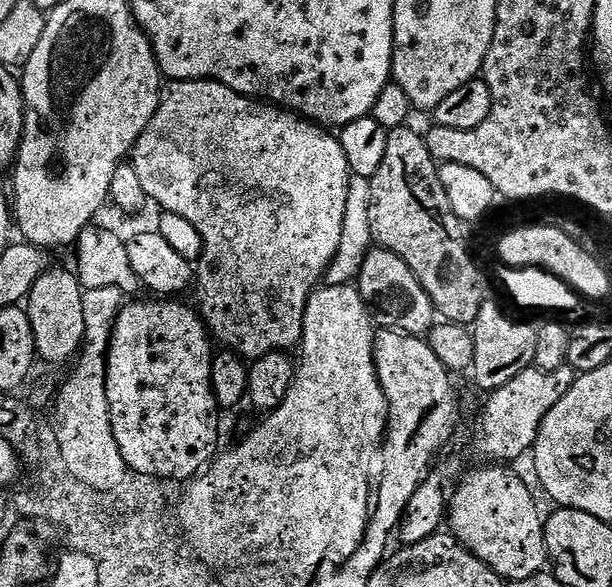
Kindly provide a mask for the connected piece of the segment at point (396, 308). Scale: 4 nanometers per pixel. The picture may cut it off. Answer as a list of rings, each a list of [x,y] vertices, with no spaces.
[[[371,249],[363,261],[356,285],[367,306],[373,308],[381,327],[401,330],[403,334],[427,335],[436,321],[436,311],[431,298],[414,278],[413,272],[391,250]]]

